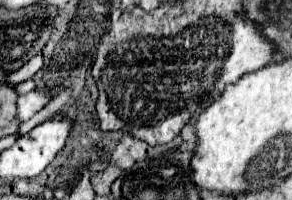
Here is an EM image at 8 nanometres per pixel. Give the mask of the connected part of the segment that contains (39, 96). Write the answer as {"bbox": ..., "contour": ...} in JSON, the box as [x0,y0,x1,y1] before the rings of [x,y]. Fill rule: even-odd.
{"bbox":[17,88,53,120],"contour":[[[45,88],[45,90],[33,90],[29,94],[19,96],[19,104],[17,104],[17,118],[19,120],[29,120],[33,114],[37,114],[43,106],[47,106],[53,100],[53,94]]]}

